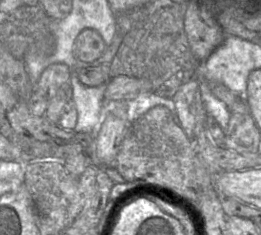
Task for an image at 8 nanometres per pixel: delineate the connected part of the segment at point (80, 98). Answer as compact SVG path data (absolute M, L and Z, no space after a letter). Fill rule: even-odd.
M77 71L70 72L69 85L72 87L72 101L76 106L78 118L74 131L90 133L100 119L103 97L107 83L99 86L86 86L78 78Z

